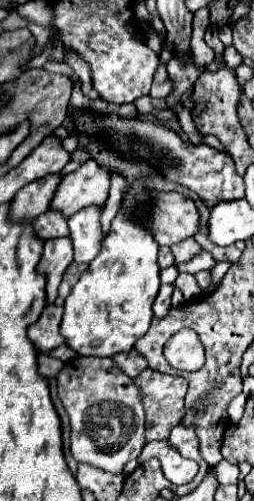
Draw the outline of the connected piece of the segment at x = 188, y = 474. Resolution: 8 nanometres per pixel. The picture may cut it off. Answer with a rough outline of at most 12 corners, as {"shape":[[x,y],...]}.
{"shape":[[169,441],[148,442],[137,461],[157,457],[173,485],[197,475],[197,463]]}

